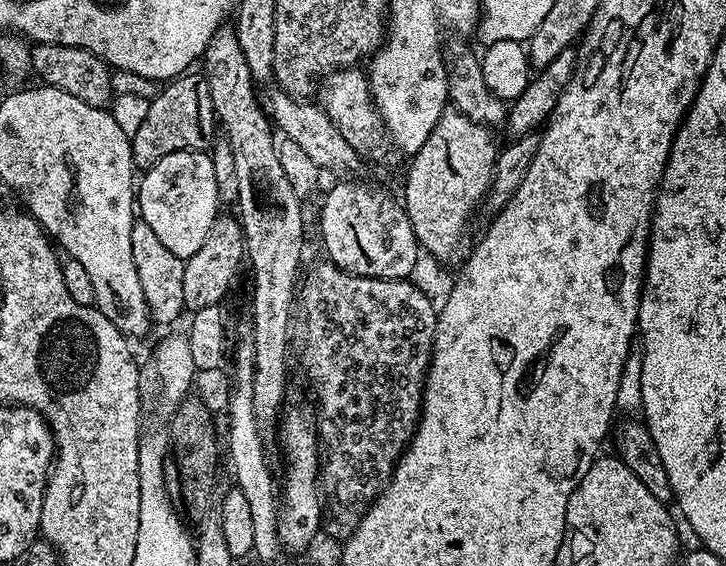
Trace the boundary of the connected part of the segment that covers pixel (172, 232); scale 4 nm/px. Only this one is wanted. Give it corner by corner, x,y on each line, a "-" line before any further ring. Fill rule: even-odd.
189,150
187,152
175,152
174,154
166,154
166,158
162,158
152,168
147,169
143,173
144,181
139,181
138,184
138,216
139,219
146,222
146,226
150,226
150,230
154,230
154,234
158,234
159,240
162,242
162,246
166,246
166,250
170,250
170,254
178,254
181,258
187,258
193,256
194,253
202,246
202,242
206,242
206,234
210,234
210,226
214,226
218,215
218,209
220,202
222,202
222,195
218,190
218,182
214,178
214,162
211,155
204,150

